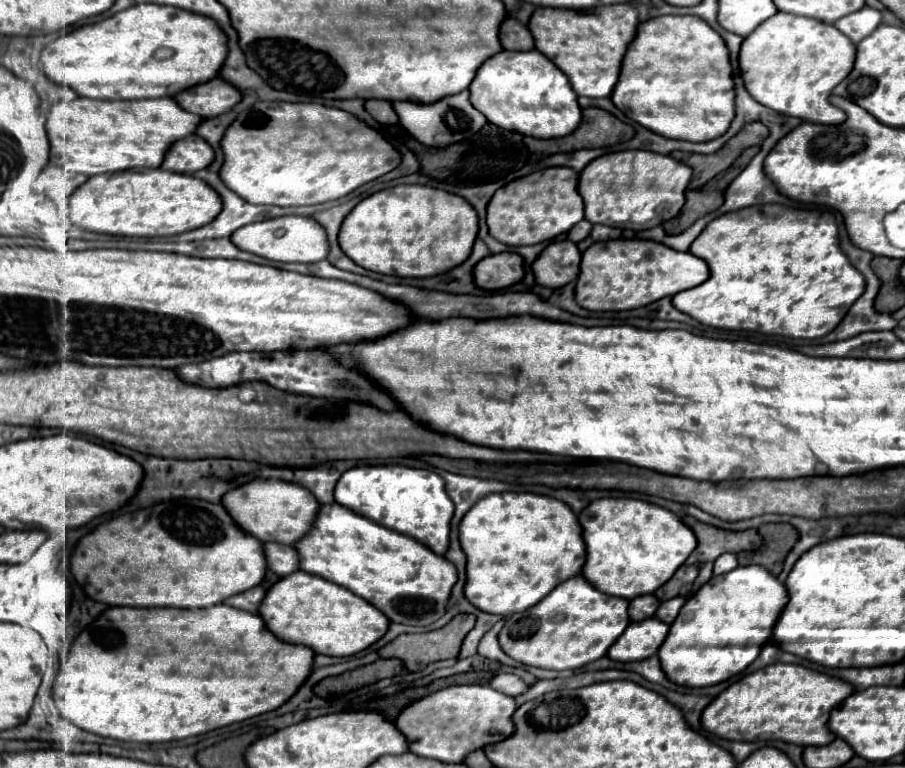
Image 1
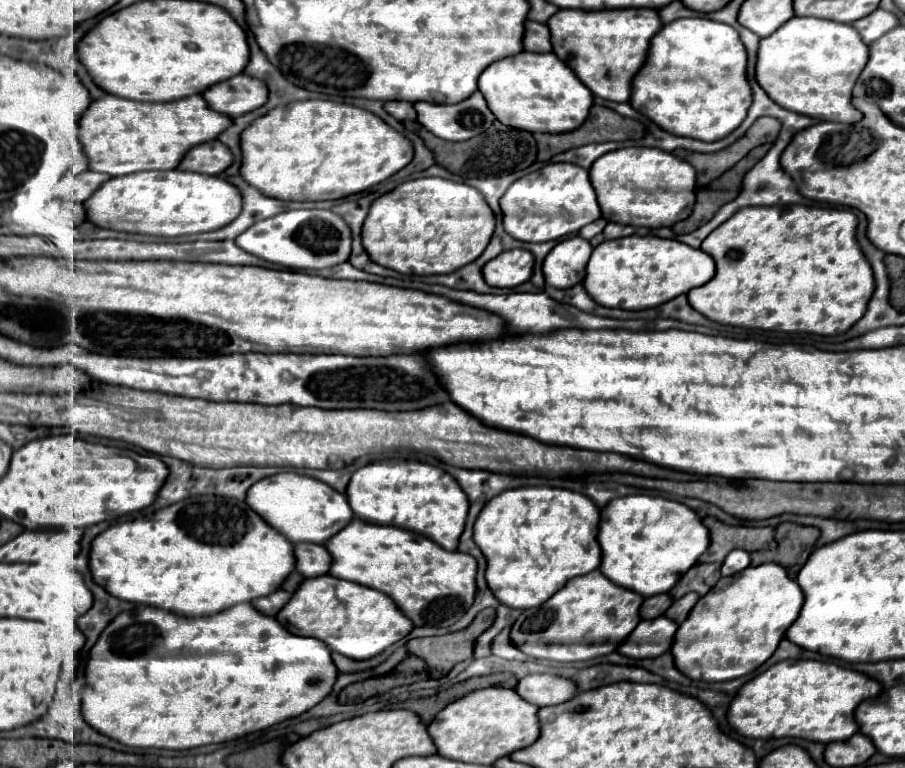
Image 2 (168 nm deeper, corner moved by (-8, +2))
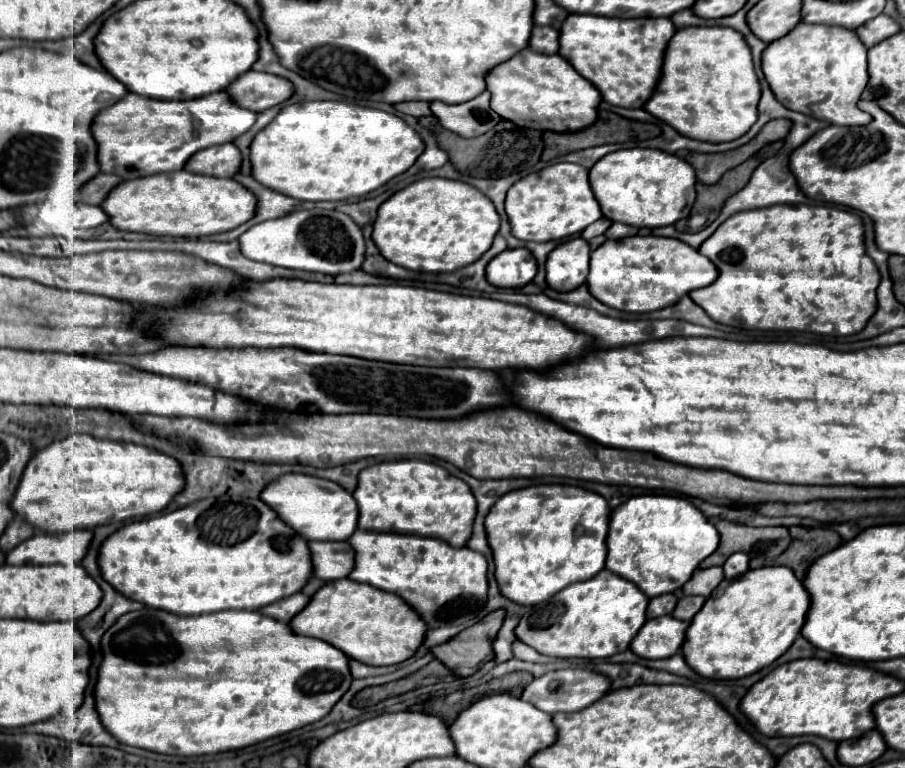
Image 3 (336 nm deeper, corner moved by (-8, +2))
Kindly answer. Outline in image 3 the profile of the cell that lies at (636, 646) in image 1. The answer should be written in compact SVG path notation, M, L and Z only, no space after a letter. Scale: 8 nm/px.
M671 615L649 619L633 637L631 651L643 659L667 659L679 651L687 627L689 623L681 623Z

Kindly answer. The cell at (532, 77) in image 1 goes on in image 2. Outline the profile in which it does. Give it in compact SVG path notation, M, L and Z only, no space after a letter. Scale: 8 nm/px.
M521 51L495 61L481 73L479 91L503 125L539 133L567 133L577 129L593 105L593 93L555 53Z

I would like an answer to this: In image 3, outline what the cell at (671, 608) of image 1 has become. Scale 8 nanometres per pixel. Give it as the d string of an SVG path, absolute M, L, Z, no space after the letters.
M683 597L683 599L679 599L679 603L671 615L681 621L691 621L693 615L703 607L703 603L705 603L705 597Z

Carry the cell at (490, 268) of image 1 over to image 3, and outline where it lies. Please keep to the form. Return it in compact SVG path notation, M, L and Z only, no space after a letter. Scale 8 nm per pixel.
M505 249L487 265L487 281L495 287L523 287L535 273L537 261L527 249Z

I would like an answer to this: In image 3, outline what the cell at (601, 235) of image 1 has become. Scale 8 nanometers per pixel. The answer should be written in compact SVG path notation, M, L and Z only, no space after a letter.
M613 223L609 227L609 231L605 233L607 239L621 239L621 237L629 237L629 235L637 235L637 227L631 227L631 225L623 225L623 223Z

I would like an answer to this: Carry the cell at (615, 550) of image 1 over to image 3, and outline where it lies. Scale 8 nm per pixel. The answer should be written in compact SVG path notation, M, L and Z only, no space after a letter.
M637 495L611 513L605 567L637 583L649 597L665 595L683 587L717 545L717 529L687 499L673 495Z

